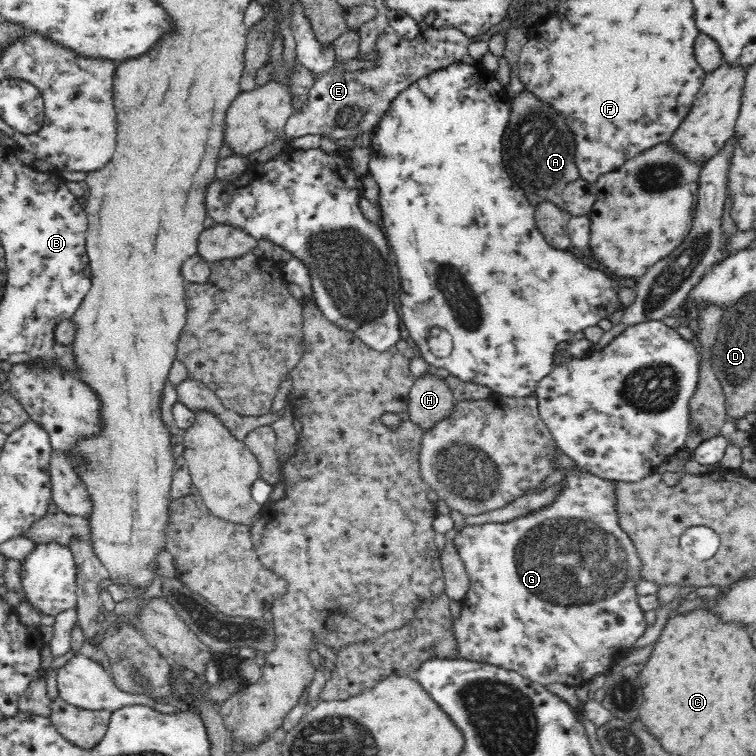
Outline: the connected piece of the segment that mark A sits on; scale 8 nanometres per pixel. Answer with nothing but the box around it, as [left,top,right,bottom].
[501,89,580,211]

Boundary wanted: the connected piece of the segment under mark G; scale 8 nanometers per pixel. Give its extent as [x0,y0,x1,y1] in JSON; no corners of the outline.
[450,447,647,687]

